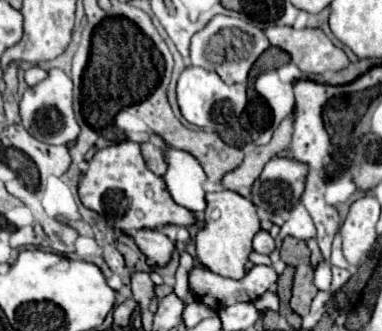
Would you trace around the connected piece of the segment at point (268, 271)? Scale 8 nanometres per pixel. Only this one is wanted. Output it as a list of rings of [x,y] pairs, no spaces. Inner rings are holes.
[[[194,266],[188,272],[188,280],[196,298],[208,304],[212,310],[218,310],[222,304],[226,304],[226,300],[256,300],[270,290],[272,284],[276,284],[278,274],[270,266],[254,266],[242,280],[230,280],[210,272],[208,268]]]

